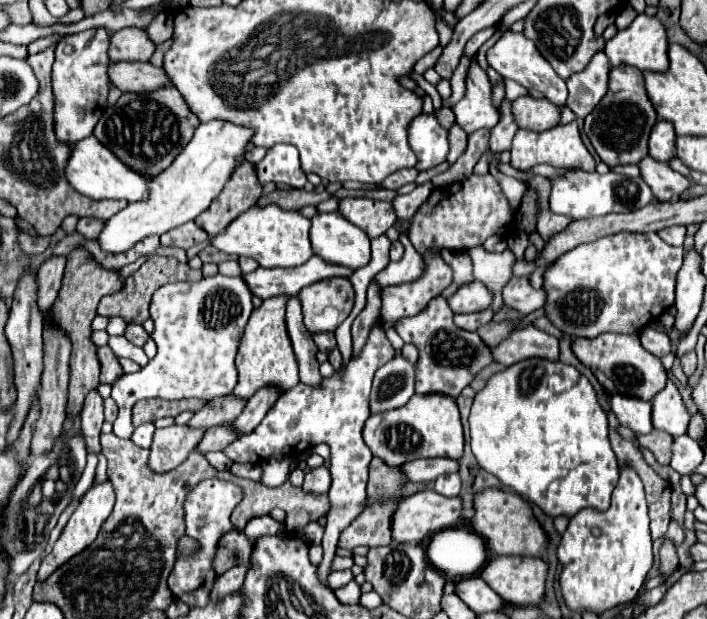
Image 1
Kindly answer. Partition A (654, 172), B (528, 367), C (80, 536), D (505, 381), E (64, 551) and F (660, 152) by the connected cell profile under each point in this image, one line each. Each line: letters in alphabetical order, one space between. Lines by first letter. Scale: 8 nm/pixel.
A
B D
C E
F

